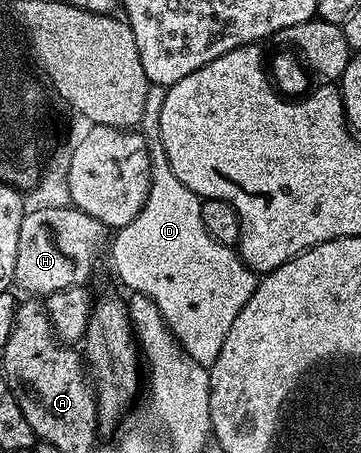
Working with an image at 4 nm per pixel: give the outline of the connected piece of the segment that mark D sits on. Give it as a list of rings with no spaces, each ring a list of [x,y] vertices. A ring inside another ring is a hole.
[[[152,126],[143,137],[150,154],[150,190],[138,218],[111,237],[112,268],[129,293],[150,298],[158,306],[184,352],[211,369],[230,326],[234,326],[234,318],[250,302],[258,276],[242,263],[235,247],[210,238],[206,226],[202,226],[201,197],[182,186],[170,170],[159,127]]]

